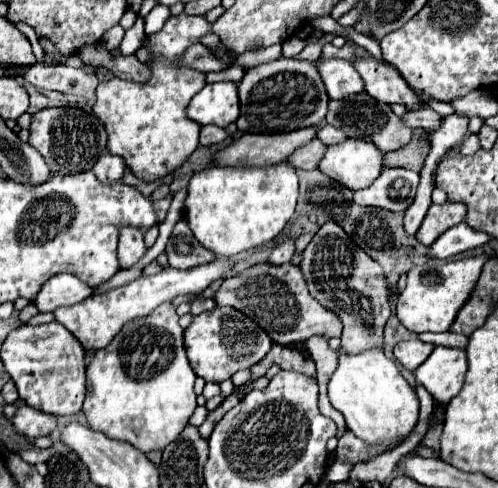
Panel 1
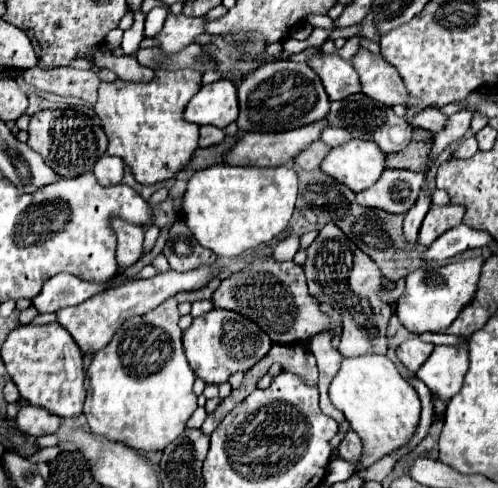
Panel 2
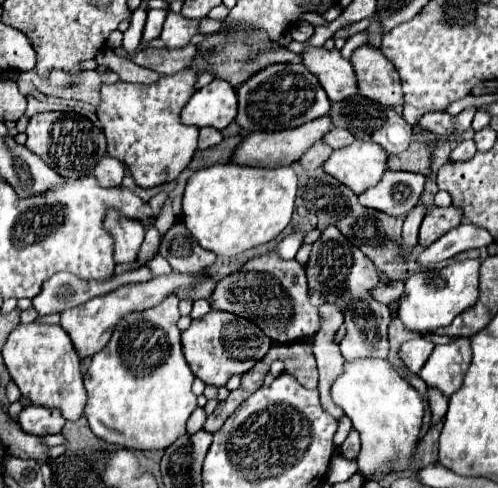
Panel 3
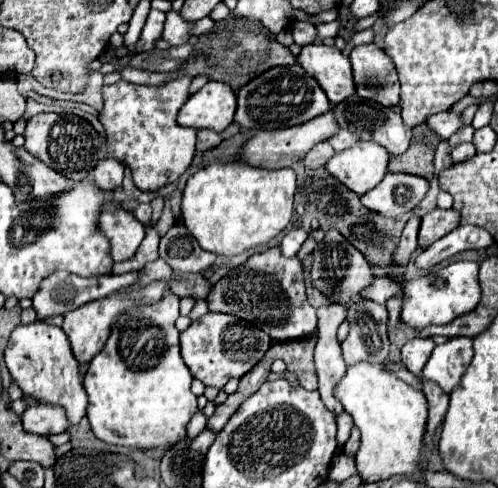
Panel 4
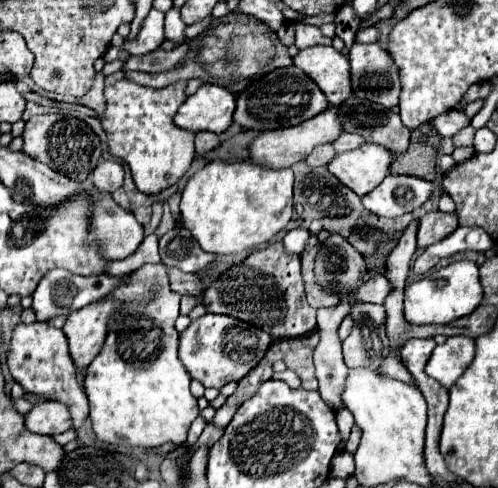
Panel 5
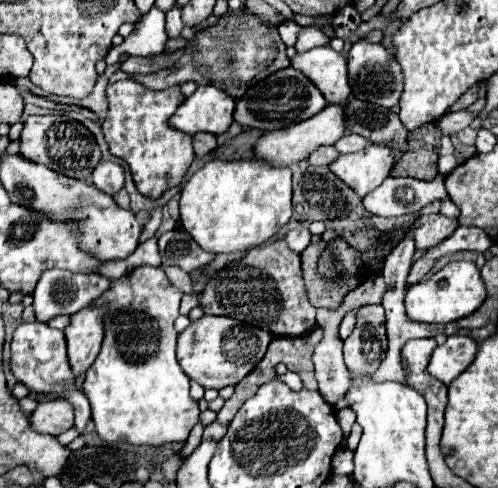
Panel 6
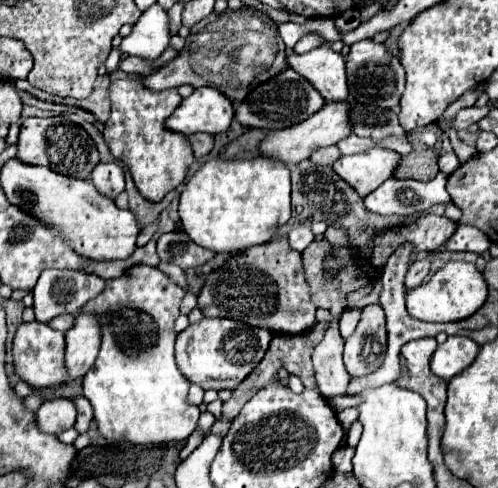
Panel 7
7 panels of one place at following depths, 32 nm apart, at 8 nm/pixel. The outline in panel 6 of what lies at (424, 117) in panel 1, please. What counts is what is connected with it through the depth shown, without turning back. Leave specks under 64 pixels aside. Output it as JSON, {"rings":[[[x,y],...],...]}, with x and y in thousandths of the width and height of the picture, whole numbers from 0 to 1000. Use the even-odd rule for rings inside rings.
{"rings":[[[936,225],[900,230],[900,234],[892,234],[892,238],[884,238],[884,242],[876,246],[876,258],[884,262],[884,270],[888,270],[892,279],[908,279],[908,275],[924,270],[928,262],[944,258],[956,238],[960,238],[960,234],[944,234],[944,230],[936,230]]]}

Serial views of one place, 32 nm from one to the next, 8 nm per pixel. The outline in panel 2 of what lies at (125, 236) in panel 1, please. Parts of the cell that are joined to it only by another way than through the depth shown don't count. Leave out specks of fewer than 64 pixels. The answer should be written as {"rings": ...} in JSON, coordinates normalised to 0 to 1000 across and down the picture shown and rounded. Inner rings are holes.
{"rings":[[[233,451],[233,480],[237,480],[233,533],[241,549],[261,549],[289,520],[289,504],[285,504],[289,467],[273,467],[273,459],[241,459],[241,451]]]}

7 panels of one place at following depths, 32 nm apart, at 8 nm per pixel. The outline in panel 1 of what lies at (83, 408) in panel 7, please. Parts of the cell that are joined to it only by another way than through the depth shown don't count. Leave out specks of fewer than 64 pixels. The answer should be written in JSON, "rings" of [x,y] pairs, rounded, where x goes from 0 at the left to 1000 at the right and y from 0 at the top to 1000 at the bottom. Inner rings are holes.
{"rings":[[[100,660],[80,668],[44,664],[16,684],[4,709],[4,742],[20,775],[28,779],[40,816],[96,848],[145,852],[161,844],[173,807],[173,717],[161,697],[137,680],[124,664]]]}

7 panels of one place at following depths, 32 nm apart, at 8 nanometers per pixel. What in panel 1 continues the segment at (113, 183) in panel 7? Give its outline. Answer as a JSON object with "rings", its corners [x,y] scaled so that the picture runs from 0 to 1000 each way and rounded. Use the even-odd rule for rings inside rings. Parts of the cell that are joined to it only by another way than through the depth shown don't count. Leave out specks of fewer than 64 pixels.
{"rings":[[[213,311],[213,316],[201,320],[201,328],[189,336],[185,348],[189,348],[193,365],[201,365],[209,377],[233,373],[249,357],[249,328],[241,320],[229,320],[229,316]]]}

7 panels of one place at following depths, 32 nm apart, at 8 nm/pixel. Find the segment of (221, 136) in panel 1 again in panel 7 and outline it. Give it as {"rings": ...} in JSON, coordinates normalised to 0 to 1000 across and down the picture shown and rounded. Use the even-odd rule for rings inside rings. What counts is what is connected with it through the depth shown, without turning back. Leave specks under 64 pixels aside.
{"rings":[[[386,275],[382,279],[382,295],[386,295],[386,307],[390,307],[390,320],[406,324],[406,320],[426,311],[430,279],[426,275]]]}

